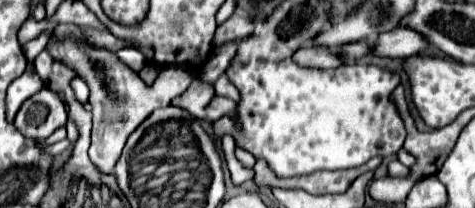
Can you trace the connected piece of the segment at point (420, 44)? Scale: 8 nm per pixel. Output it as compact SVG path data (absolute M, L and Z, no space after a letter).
M402 25L396 27L394 31L388 31L386 35L378 35L374 51L382 57L412 57L412 55L420 55L428 47L430 43L424 35Z

